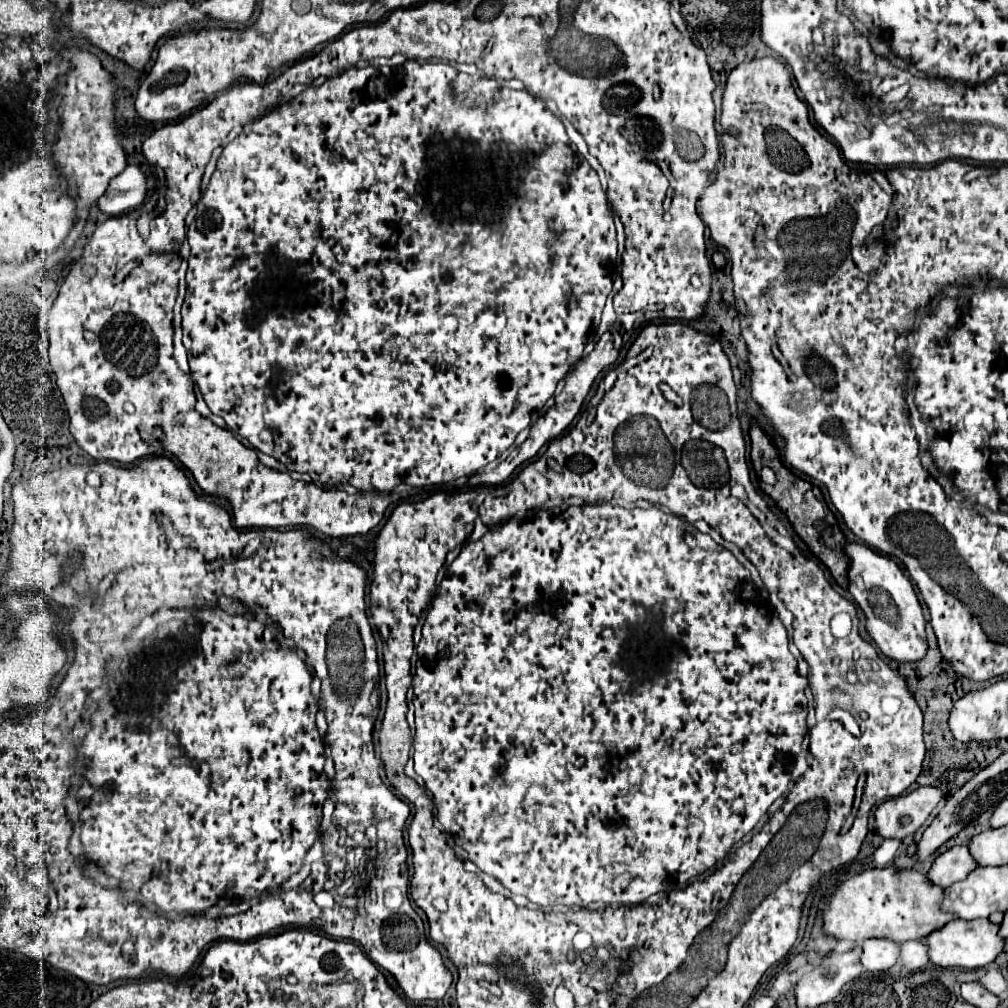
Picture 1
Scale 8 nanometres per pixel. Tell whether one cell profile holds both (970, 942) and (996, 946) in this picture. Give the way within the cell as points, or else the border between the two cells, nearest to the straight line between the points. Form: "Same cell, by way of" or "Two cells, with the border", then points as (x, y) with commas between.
Same cell, by way of (983, 942)

